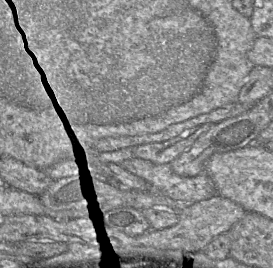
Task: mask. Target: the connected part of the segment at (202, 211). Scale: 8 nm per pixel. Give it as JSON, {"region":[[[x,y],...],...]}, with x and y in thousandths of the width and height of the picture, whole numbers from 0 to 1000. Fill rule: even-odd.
{"region":[[[813,728],[689,761],[659,795],[648,836],[597,854],[546,854],[502,877],[516,922],[560,918],[571,929],[648,929],[681,940],[744,933],[758,910],[810,869],[835,866],[901,799],[901,784],[853,746]]]}

